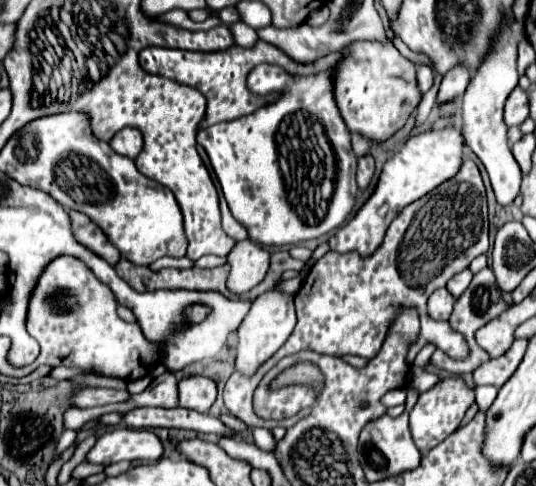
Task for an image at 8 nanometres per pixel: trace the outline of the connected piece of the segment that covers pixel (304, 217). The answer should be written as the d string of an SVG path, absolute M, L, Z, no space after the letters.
M257 65L253 69L253 73L249 73L247 81L249 81L249 89L257 95L267 95L267 93L273 93L273 91L281 91L283 97L277 103L261 107L251 115L245 115L245 117L239 117L239 119L233 119L233 121L225 121L225 123L217 123L217 125L211 125L207 129L201 129L199 135L197 135L197 143L201 143L205 147L209 159L211 159L211 165L215 169L215 175L217 175L219 183L221 183L221 189L223 189L223 195L225 195L227 205L231 209L231 215L247 229L249 239L259 243L259 245L295 245L299 241L315 239L315 237L321 237L321 235L329 233L331 229L339 227L347 219L347 215L353 209L355 195L357 195L357 183L355 183L357 157L351 151L351 133L349 133L343 117L339 115L339 109L337 109L335 99L333 99L333 75L331 75L331 71L311 75L311 77L293 77L293 75L289 75L287 71L283 71L275 65Z

